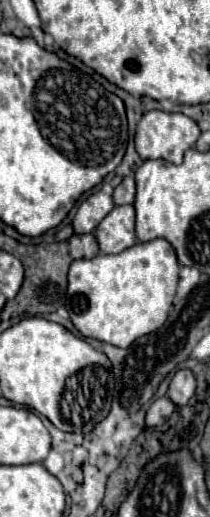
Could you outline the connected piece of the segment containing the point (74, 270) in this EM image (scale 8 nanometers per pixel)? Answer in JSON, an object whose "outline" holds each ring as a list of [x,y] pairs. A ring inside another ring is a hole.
{"outline":[[[166,239],[136,243],[118,255],[78,259],[68,273],[66,309],[70,321],[84,337],[116,347],[130,347],[138,337],[158,331],[172,307],[178,285],[178,259]]]}

